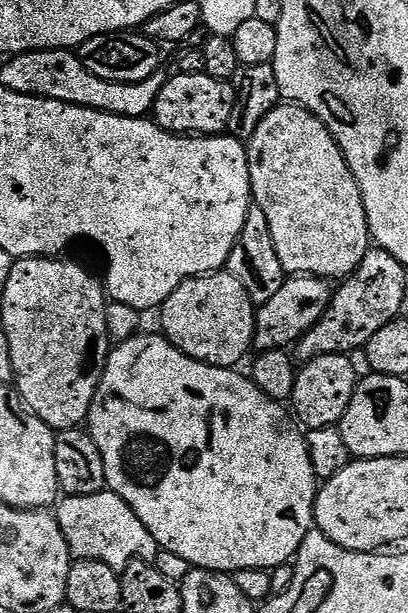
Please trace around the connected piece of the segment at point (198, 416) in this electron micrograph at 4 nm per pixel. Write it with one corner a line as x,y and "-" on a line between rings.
156,335
133,336
110,351
109,360
105,363
105,373
101,375
99,390
89,411
87,431
93,437
95,446
99,446
99,454
103,454
108,491
123,498
123,502
127,502
127,506
135,510
139,522
143,522
151,538
155,538
158,549
179,554
179,558
187,558
189,565
194,568
232,574
248,568
272,570
281,564
290,563
303,546
307,534
315,528
313,507
317,504
319,481
311,466
305,432
298,427
288,411
285,413
281,409
284,407
278,401
267,398
263,390
254,386
248,375
240,376
240,371
231,368
212,368
210,364
204,364
180,352
164,335

